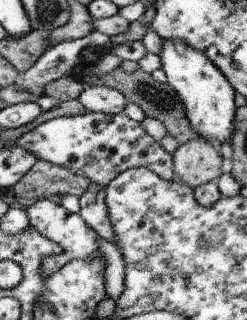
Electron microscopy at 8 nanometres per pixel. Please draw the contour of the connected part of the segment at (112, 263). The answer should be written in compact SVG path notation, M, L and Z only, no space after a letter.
M98 237L97 246L104 256L103 289L108 298L117 301L124 291L125 262L116 245Z

